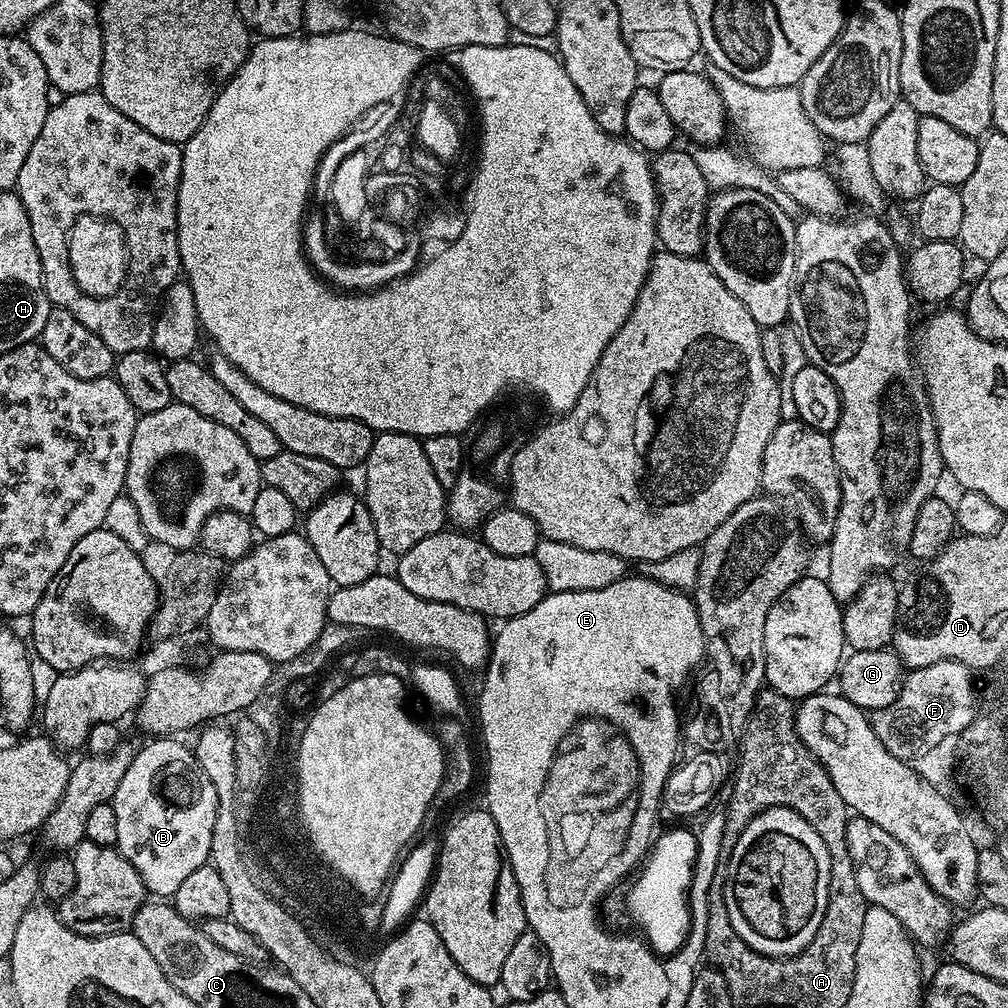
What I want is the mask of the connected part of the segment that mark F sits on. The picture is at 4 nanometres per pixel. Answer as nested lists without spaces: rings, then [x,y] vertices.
[[[957,660],[946,662],[934,662],[934,666],[911,669],[903,677],[900,687],[900,696],[884,709],[878,709],[871,713],[872,729],[878,734],[878,742],[894,754],[894,758],[911,762],[916,758],[922,758],[927,751],[935,751],[943,740],[956,738],[959,732],[970,729],[977,723],[978,703],[976,704],[976,684],[972,681],[973,669],[968,668]]]

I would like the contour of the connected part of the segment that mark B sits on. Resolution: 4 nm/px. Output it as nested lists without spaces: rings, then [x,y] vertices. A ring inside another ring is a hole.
[[[149,739],[149,744],[133,755],[130,770],[122,774],[111,803],[118,817],[118,842],[114,847],[138,870],[145,889],[156,898],[175,897],[182,881],[209,863],[210,834],[218,806],[214,786],[198,766],[195,751],[178,741]]]

